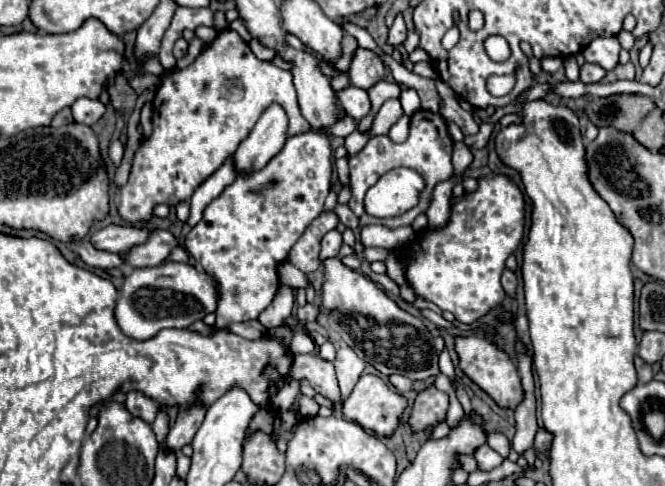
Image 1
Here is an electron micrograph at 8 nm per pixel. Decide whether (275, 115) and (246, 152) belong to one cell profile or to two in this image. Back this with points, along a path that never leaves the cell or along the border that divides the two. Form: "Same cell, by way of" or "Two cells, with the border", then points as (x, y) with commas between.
Same cell, by way of (266, 122)

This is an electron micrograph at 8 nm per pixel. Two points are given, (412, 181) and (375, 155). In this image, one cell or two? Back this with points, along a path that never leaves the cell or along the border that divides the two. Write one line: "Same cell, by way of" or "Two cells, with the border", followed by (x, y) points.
Two cells, with the border (413, 209), (419, 204), (421, 193), (426, 189), (423, 176), (414, 169), (405, 166), (391, 169), (381, 178), (378, 178), (377, 183), (372, 187)

